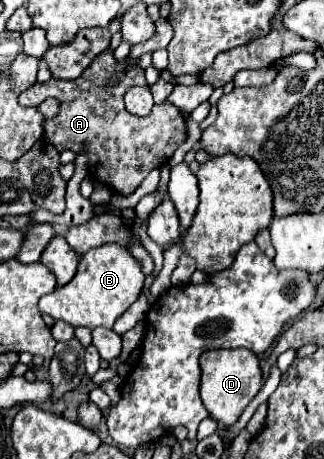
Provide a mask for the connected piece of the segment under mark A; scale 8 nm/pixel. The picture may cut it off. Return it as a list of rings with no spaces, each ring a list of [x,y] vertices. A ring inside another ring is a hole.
[[[158,19],[155,22],[157,34],[152,37],[153,39],[133,45],[130,56],[122,62],[114,60],[112,58],[114,54],[108,48],[90,64],[90,68],[80,78],[76,80],[50,78],[44,84],[36,82],[34,86],[20,94],[22,106],[38,106],[46,98],[56,98],[60,102],[60,108],[56,118],[50,118],[44,124],[46,140],[58,152],[64,150],[72,150],[76,154],[86,152],[90,176],[122,196],[132,194],[150,174],[150,170],[168,162],[176,148],[188,138],[186,122],[174,104],[170,102],[156,104],[150,116],[138,118],[130,114],[122,102],[126,88],[130,90],[132,86],[148,86],[144,70],[138,66],[138,58],[146,52],[165,49],[168,46],[174,31],[167,21]],[[104,82],[108,84],[104,86]]]

